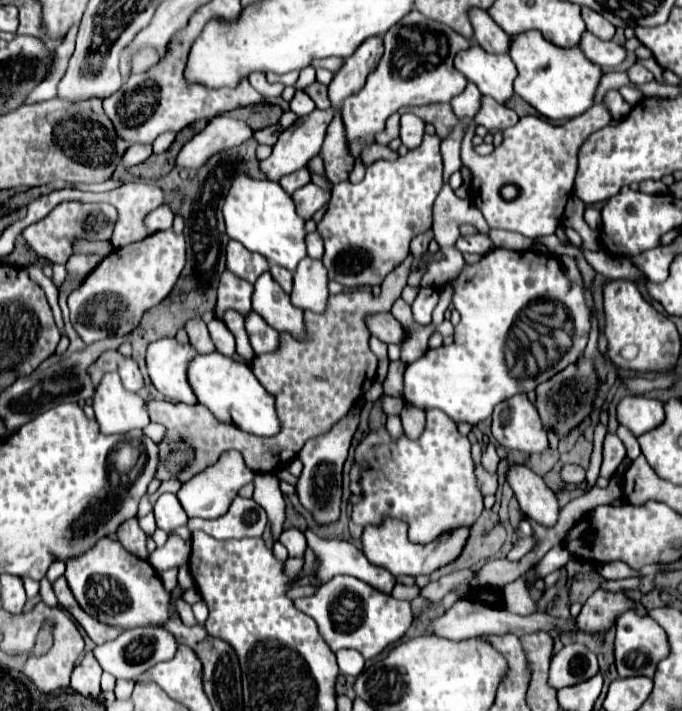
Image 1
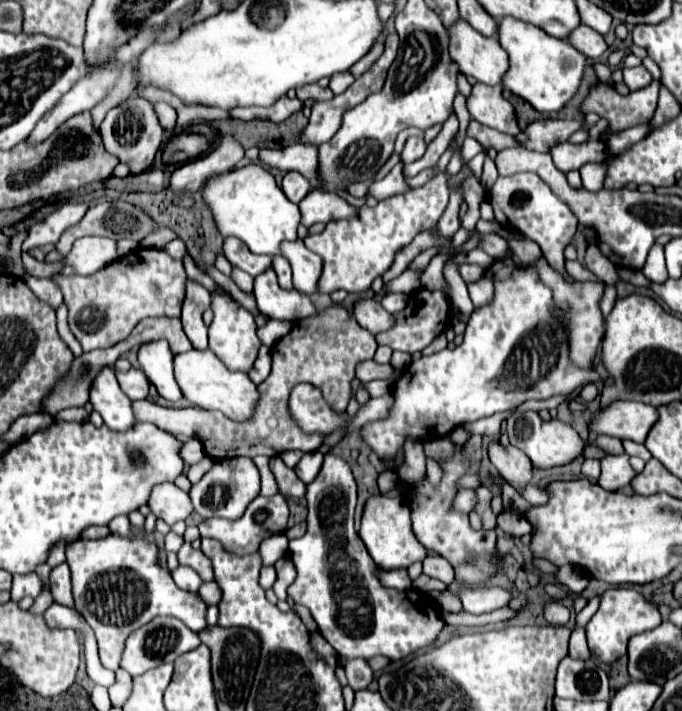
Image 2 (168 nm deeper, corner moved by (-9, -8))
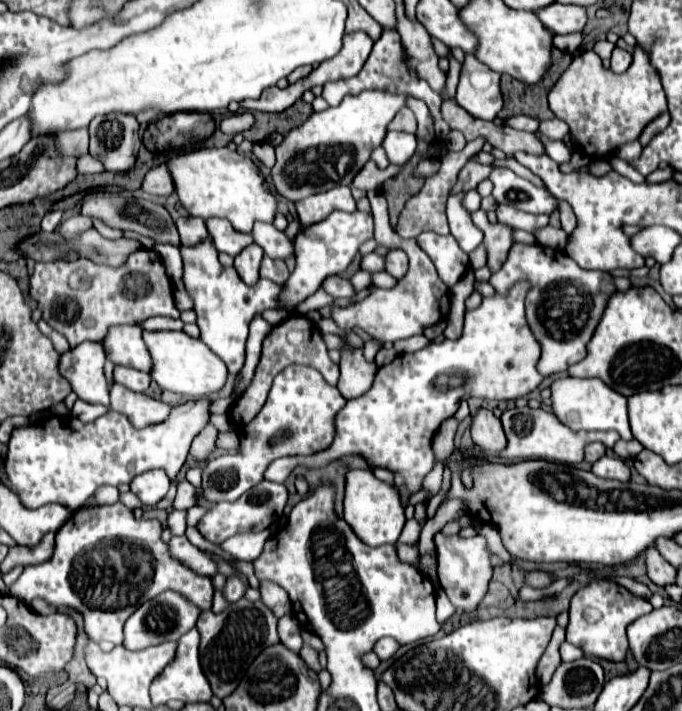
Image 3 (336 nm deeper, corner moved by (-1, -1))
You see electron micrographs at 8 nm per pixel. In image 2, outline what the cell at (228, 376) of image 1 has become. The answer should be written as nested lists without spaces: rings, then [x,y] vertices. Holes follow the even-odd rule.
[[[191,349],[185,353],[175,353],[173,357],[173,371],[177,385],[181,389],[181,395],[191,403],[201,409],[211,409],[211,411],[221,411],[229,419],[249,419],[253,415],[253,405],[257,403],[257,385],[247,377],[247,373],[239,371],[229,371],[215,353],[209,349]]]

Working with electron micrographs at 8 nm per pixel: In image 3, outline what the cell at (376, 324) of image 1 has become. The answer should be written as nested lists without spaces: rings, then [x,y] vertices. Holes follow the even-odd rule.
[[[331,276],[323,282],[321,286],[327,294],[331,294],[333,298],[347,298],[347,300],[355,300],[355,288],[353,284],[347,280],[347,278],[341,278],[341,276]]]

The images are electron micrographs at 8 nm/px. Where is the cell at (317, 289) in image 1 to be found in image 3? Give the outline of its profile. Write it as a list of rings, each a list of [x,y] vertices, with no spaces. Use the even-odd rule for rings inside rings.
[[[257,222],[253,226],[253,240],[255,244],[259,244],[263,248],[263,252],[271,258],[277,258],[277,260],[287,260],[287,258],[293,258],[293,240],[287,238],[283,232],[279,232],[273,224],[263,224],[263,222]]]

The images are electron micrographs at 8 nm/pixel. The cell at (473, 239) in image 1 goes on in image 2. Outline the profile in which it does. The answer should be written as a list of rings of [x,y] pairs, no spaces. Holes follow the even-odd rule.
[[[403,271],[399,277],[395,277],[395,279],[391,279],[391,281],[387,283],[387,293],[401,291],[401,293],[407,293],[407,295],[409,295],[409,293],[417,291],[417,289],[421,287],[417,273],[419,273],[419,271]]]

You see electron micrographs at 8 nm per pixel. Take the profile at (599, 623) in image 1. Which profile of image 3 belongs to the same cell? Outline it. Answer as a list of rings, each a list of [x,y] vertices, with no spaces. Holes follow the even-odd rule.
[[[601,580],[591,582],[583,586],[573,598],[571,598],[571,610],[569,610],[569,626],[567,626],[567,642],[579,646],[585,656],[597,656],[605,660],[619,662],[627,654],[627,636],[625,628],[635,622],[637,618],[649,614],[653,610],[649,600],[641,600],[633,594],[629,594],[623,586]]]

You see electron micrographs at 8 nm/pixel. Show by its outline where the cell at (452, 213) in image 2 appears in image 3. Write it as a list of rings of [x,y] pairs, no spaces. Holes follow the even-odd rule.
[[[469,160],[469,162],[461,168],[459,178],[457,178],[457,186],[453,186],[451,194],[469,192],[469,190],[477,188],[477,184],[483,182],[483,180],[489,176],[491,170],[493,170],[491,166],[483,166],[483,164],[477,164],[477,162],[471,162],[471,160]]]

